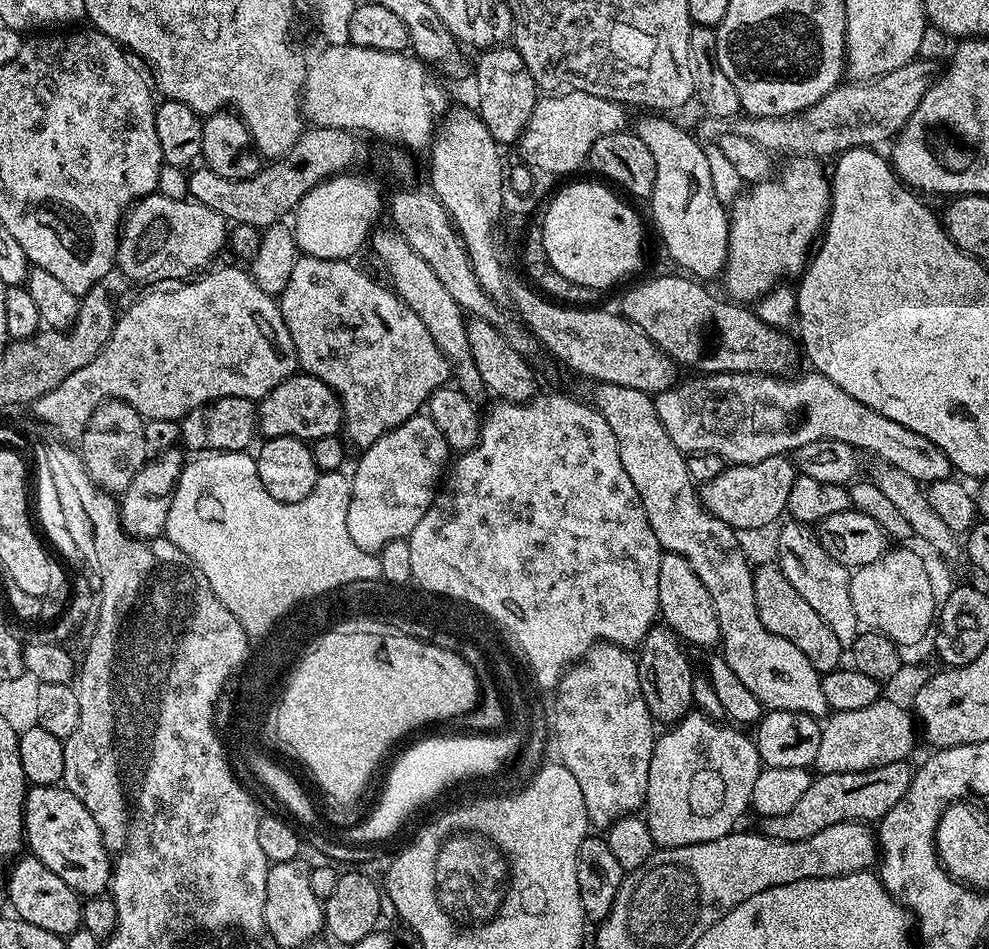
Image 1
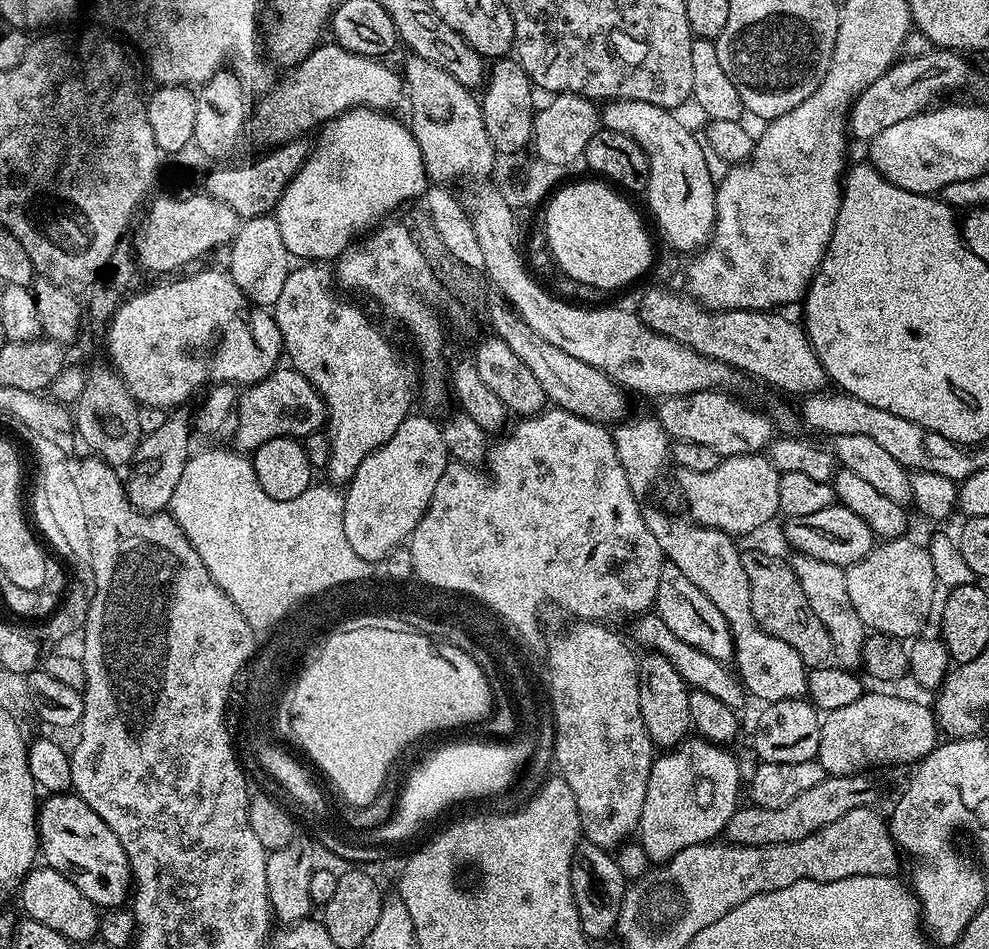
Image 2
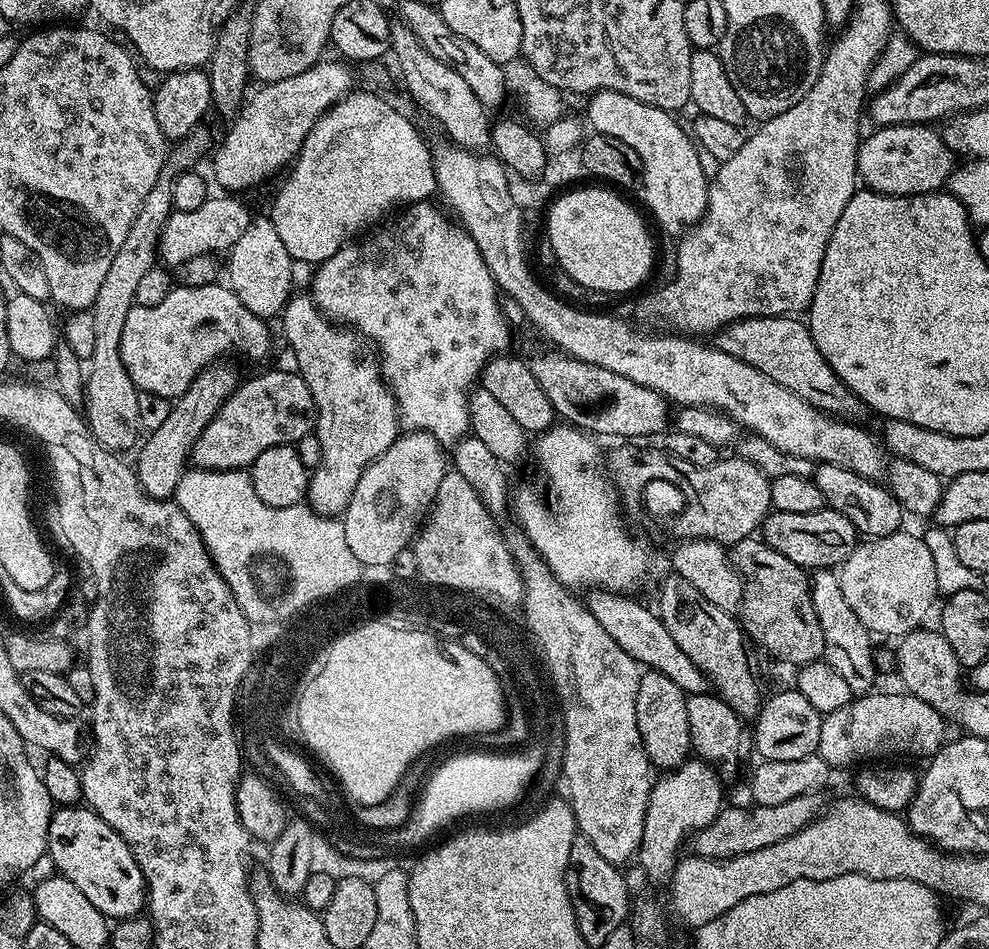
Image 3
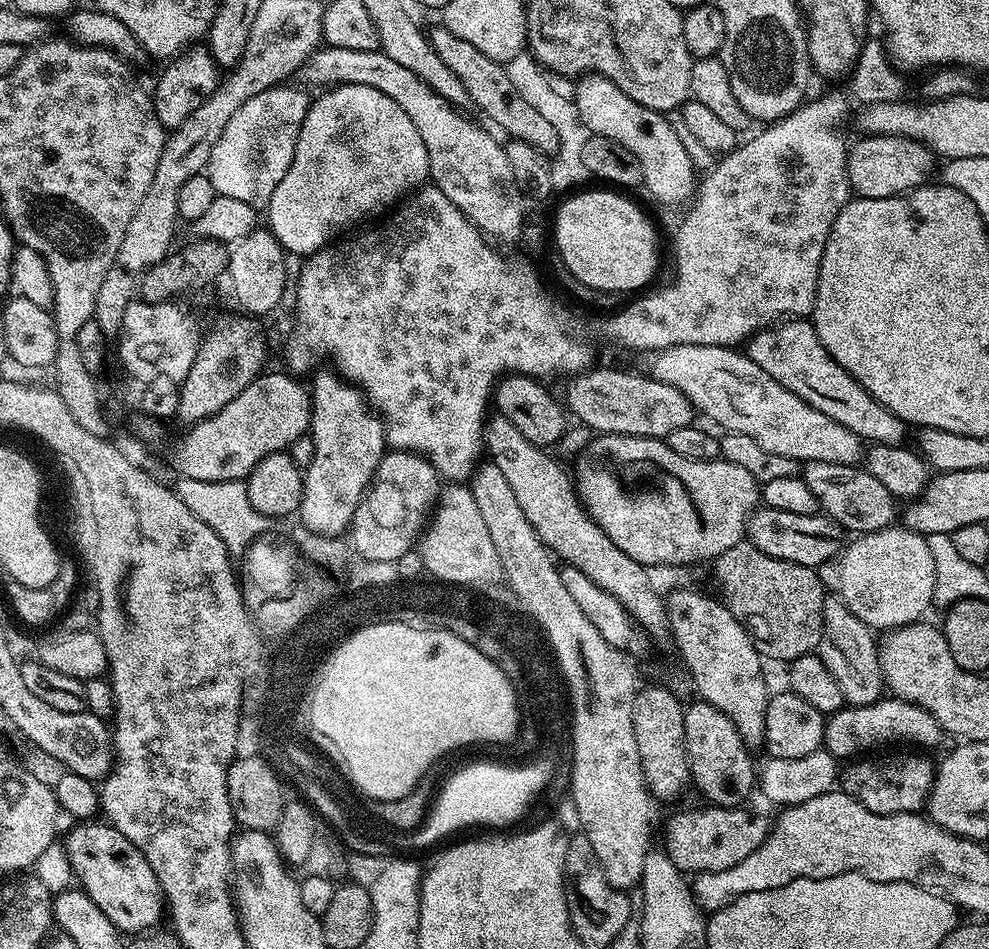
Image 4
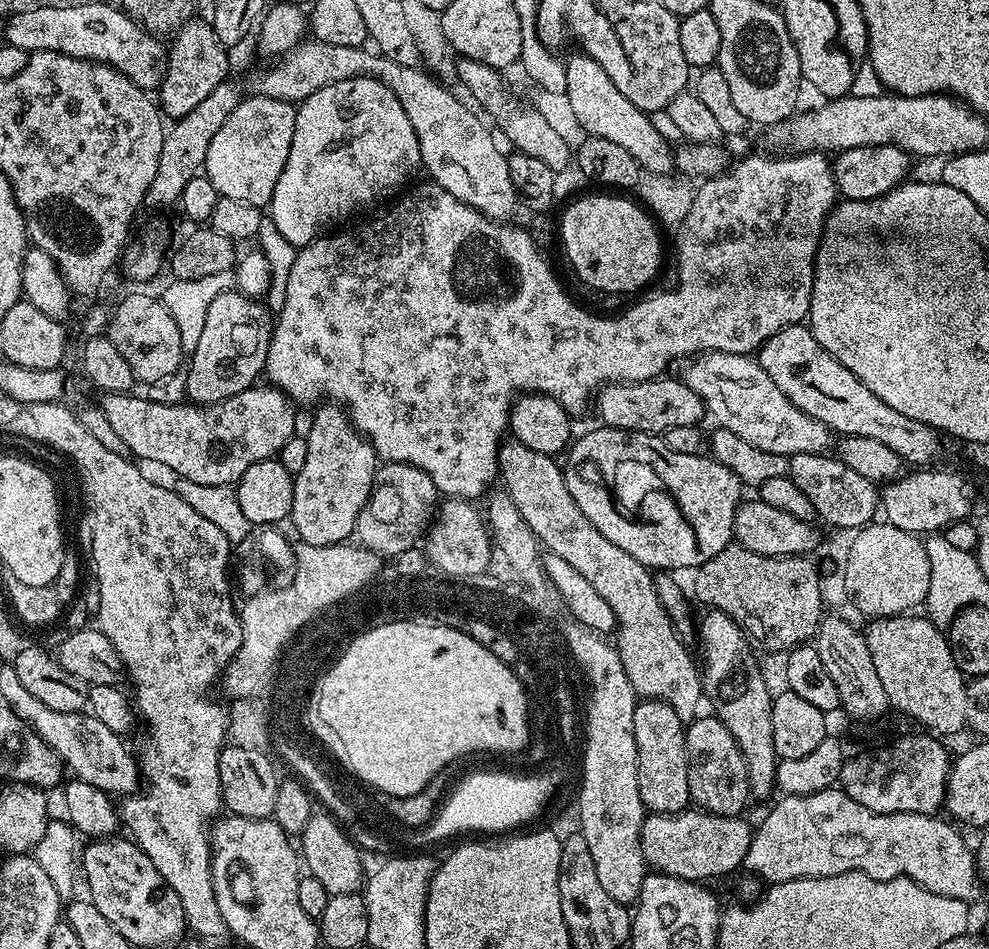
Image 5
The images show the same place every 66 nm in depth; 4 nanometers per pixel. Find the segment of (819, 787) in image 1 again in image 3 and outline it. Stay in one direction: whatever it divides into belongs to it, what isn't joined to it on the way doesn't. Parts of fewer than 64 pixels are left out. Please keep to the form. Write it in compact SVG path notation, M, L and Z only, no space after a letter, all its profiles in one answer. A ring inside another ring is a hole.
M811 792L798 794L798 798L790 798L790 802L782 802L782 806L762 806L753 803L752 808L720 809L716 817L709 819L705 828L700 828L692 836L691 851L698 856L711 860L729 860L742 854L750 854L754 850L762 850L762 846L774 846L774 842L782 842L782 838L790 838L790 834L798 834L810 821L816 819L825 807L823 795Z

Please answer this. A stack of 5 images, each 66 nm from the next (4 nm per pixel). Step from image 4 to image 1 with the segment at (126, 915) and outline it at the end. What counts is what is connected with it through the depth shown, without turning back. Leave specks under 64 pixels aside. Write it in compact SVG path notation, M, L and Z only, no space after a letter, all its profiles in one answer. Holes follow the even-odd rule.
M38 784L29 787L24 794L24 838L31 855L39 858L66 886L70 886L81 897L98 896L109 891L112 883L112 858L102 842L102 830L94 822L94 814L74 798L74 794L63 786Z

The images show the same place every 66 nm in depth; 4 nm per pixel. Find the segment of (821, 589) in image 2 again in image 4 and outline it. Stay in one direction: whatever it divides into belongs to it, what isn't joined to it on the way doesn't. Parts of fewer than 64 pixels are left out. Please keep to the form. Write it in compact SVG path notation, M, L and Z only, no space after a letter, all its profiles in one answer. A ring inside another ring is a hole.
M828 598L824 602L824 633L820 639L818 655L834 674L834 682L844 695L845 705L866 706L881 699L885 695L886 685L882 666L880 665L880 650L873 629L866 627L858 617L848 609L843 600Z

